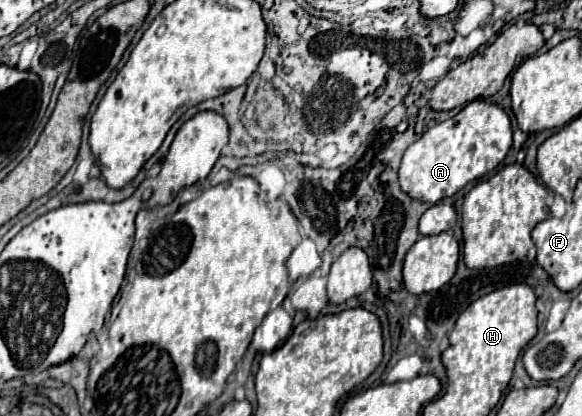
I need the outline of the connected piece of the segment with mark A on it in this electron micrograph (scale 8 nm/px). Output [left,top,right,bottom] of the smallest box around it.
[400,99,512,205]

